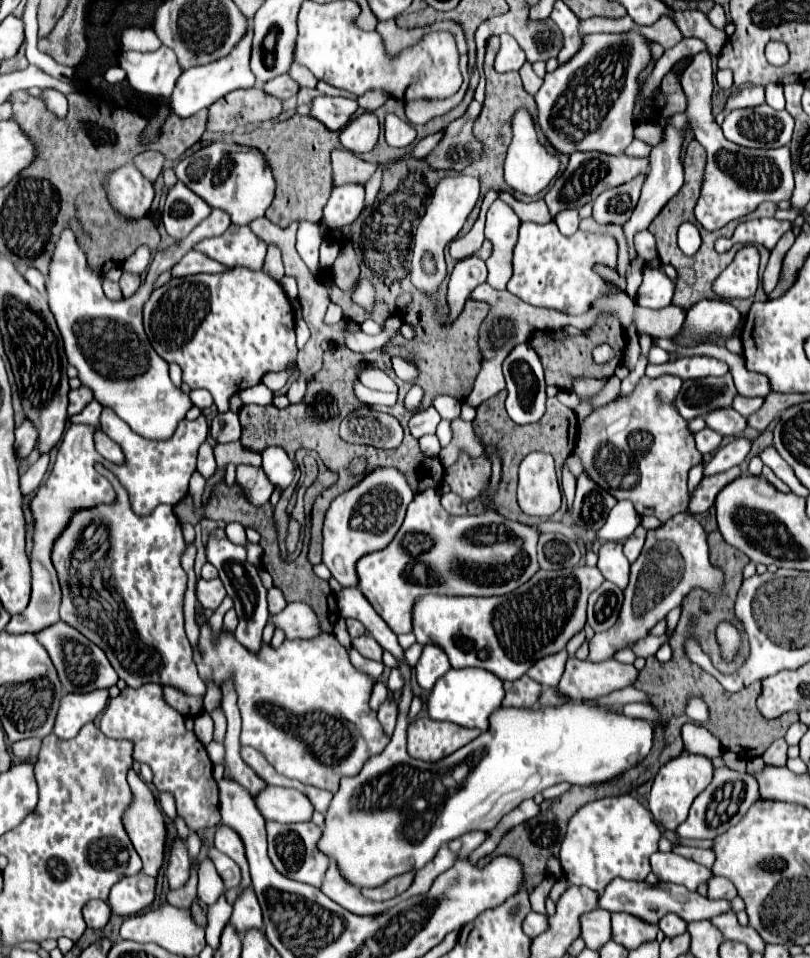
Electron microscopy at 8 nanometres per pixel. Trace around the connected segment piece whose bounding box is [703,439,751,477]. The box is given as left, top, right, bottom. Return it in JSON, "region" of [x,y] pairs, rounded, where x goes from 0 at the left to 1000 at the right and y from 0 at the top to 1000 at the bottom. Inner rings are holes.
{"region":[[[907,458],[902,460],[900,465],[893,465],[873,483],[870,483],[870,490],[868,490],[868,498],[878,498],[883,494],[890,494],[890,492],[898,492],[907,485],[912,485],[922,473],[927,469],[927,462],[922,458]]]}

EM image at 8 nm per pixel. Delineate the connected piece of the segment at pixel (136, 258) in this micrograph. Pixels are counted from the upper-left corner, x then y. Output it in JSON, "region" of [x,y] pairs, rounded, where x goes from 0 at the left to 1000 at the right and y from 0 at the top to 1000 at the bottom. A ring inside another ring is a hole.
{"region":[[[172,258],[172,260],[169,260],[164,266],[162,266],[162,270],[157,270],[157,272],[152,275],[152,281],[154,281],[154,283],[169,283],[169,285],[179,285],[185,275],[186,262],[181,262],[179,258]]]}

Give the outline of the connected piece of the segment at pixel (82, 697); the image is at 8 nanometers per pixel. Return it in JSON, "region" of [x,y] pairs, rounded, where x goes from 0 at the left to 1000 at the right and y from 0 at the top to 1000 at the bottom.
{"region":[[[130,719],[78,725],[65,765],[75,771],[90,771],[105,755],[112,755],[130,740],[132,732],[135,723]]]}

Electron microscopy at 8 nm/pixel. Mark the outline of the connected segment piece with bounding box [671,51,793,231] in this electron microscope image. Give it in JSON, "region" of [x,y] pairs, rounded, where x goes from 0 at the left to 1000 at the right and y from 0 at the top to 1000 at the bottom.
{"region":[[[865,53],[853,62],[853,68],[841,80],[841,89],[848,97],[848,118],[833,120],[828,128],[846,133],[846,128],[858,139],[858,145],[873,158],[873,176],[865,197],[865,206],[858,216],[860,231],[873,239],[883,241],[895,237],[902,229],[915,229],[932,220],[942,210],[962,212],[977,208],[979,201],[979,176],[977,162],[972,153],[962,156],[922,156],[898,147],[890,139],[890,133],[878,120],[878,95],[880,95],[880,74],[878,74],[878,55]]]}

